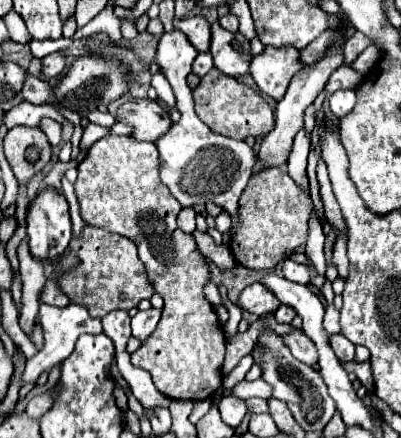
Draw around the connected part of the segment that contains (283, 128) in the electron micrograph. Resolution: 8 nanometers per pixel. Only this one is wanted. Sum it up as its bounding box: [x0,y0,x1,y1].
[258,46,342,168]

